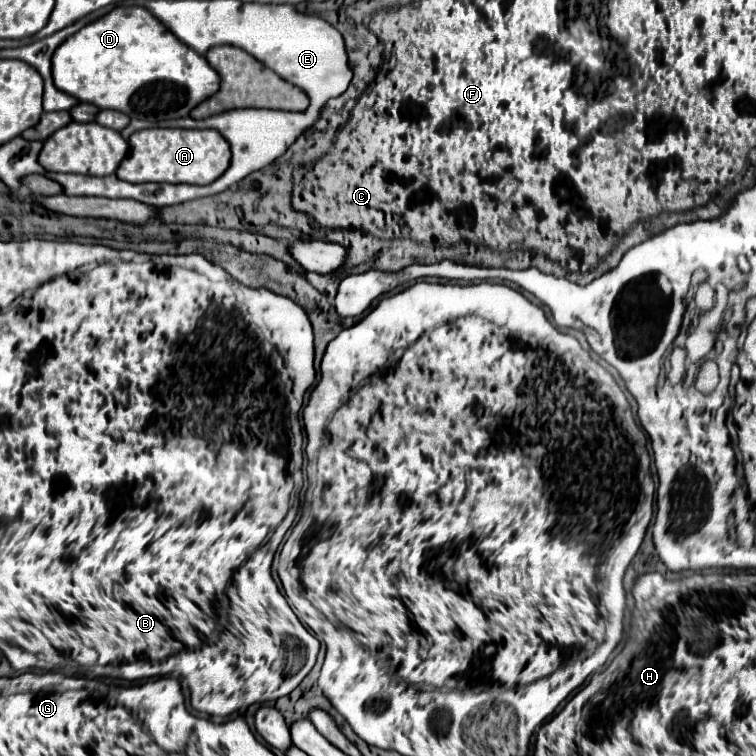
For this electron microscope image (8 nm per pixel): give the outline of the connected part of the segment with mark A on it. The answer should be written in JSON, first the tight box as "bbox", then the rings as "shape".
{"bbox":[116,128,230,184],"shape":[[[152,128],[130,136],[130,150],[116,174],[126,182],[174,182],[210,184],[222,176],[230,164],[230,144],[216,130]]]}

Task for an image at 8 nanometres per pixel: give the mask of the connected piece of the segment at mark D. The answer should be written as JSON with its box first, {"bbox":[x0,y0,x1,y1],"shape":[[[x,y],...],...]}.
{"bbox":[54,6,220,122],"shape":[[[120,6],[70,36],[54,52],[54,84],[80,102],[126,112],[130,118],[162,122],[164,116],[166,120],[186,118],[194,106],[218,92],[220,76],[148,8]]]}

